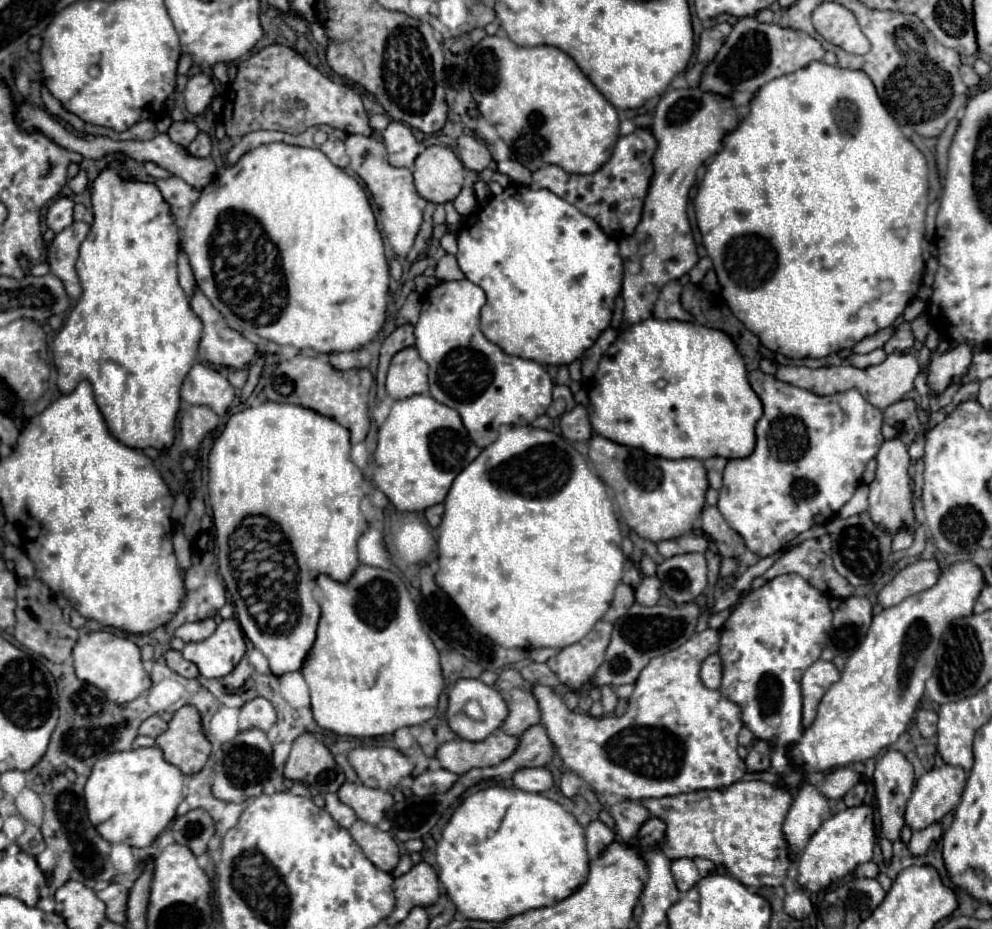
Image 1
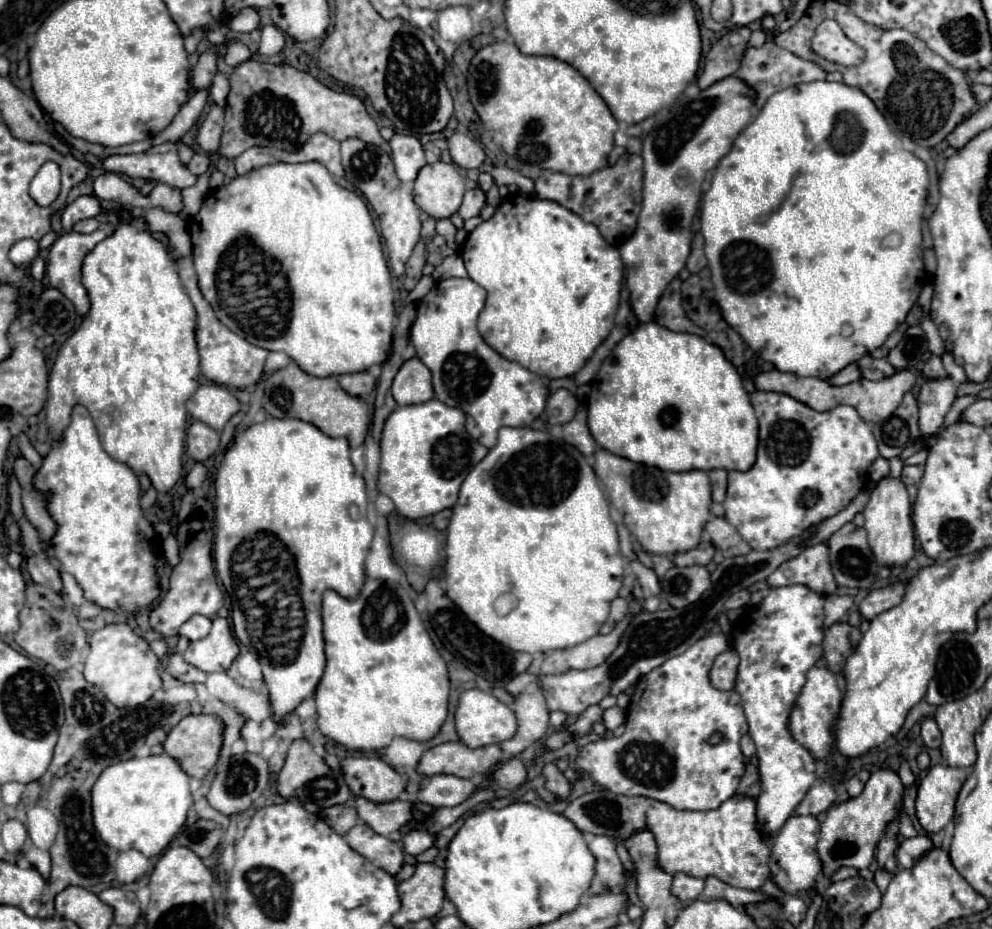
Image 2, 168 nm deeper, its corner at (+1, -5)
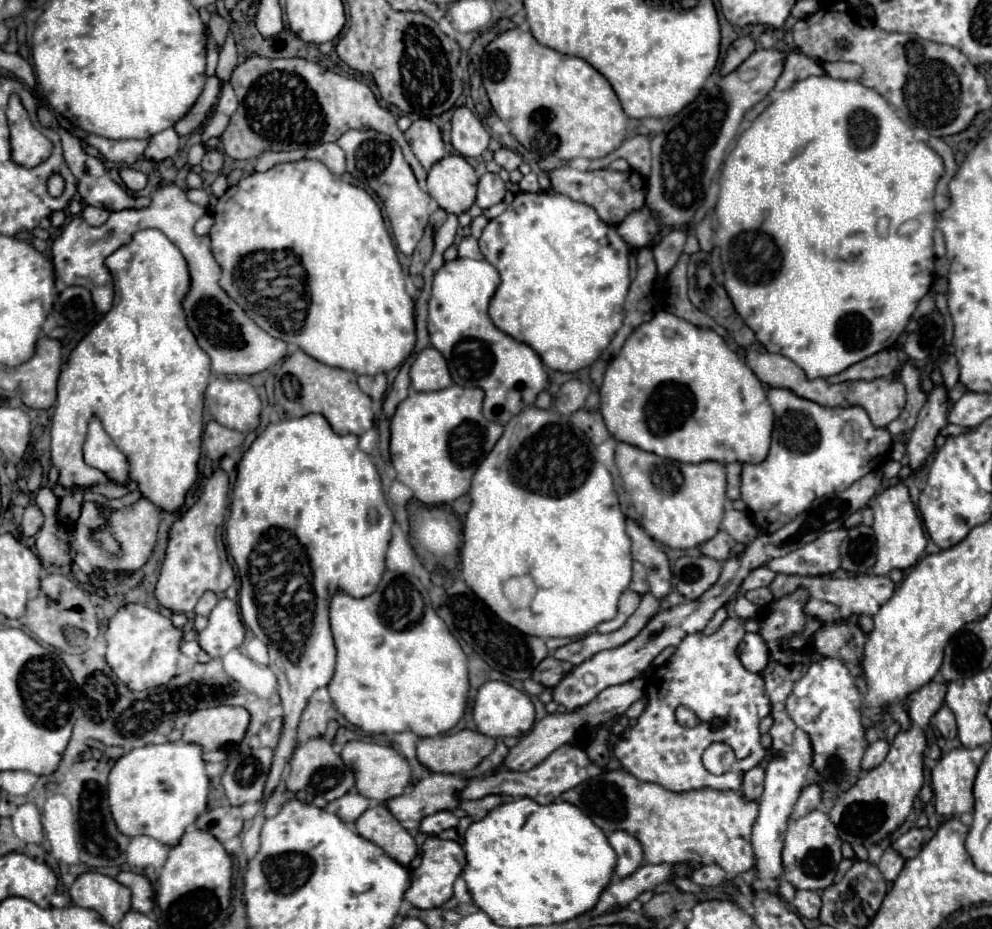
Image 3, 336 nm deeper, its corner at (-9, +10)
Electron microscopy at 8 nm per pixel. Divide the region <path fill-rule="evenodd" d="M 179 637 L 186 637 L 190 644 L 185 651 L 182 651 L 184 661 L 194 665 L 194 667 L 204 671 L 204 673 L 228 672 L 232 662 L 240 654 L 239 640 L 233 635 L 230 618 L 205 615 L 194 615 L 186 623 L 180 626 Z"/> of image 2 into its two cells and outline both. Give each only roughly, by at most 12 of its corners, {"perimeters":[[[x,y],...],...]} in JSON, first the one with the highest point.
{"perimeters":[[[194,615],[180,626],[179,637],[190,642],[206,637],[212,620]],[[214,616],[210,633],[183,658],[204,673],[228,672],[240,654],[230,618]]]}

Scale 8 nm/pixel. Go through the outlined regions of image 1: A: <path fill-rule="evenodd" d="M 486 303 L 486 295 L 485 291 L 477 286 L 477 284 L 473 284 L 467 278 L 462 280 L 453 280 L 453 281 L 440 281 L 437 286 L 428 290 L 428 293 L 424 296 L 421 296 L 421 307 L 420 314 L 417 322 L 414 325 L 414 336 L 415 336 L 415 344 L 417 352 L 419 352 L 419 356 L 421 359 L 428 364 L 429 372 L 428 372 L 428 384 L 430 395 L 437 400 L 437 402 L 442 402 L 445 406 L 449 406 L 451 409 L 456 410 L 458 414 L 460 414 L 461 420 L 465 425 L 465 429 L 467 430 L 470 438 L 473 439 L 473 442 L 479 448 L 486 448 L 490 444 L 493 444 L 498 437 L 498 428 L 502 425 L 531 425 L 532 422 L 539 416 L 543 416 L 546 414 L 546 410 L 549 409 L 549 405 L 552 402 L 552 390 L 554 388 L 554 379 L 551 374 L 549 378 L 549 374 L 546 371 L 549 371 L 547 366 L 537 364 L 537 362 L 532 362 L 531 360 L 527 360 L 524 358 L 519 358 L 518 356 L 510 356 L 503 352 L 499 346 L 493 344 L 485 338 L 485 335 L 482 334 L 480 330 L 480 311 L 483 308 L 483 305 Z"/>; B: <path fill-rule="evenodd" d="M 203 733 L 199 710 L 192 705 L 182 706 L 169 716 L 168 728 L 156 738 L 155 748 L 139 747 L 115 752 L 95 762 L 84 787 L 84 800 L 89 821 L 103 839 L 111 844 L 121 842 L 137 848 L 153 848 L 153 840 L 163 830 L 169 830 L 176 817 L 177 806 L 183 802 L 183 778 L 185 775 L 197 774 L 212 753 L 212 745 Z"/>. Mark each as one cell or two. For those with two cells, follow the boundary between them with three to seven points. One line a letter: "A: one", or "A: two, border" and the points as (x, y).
A: one
B: two, border (155, 745), (169, 762), (176, 765), (185, 774)

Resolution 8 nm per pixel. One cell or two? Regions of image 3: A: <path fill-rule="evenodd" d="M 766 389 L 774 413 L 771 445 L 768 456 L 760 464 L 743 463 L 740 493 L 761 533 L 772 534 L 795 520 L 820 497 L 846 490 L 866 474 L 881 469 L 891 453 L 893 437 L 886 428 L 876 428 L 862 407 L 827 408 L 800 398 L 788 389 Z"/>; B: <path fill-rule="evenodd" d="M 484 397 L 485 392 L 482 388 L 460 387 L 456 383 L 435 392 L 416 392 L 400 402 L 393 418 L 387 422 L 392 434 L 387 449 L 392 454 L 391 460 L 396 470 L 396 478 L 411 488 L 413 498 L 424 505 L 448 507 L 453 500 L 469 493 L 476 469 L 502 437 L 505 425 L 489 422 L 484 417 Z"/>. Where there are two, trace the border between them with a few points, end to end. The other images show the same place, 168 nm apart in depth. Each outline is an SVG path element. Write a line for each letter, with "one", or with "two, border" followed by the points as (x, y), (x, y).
A: one
B: one

